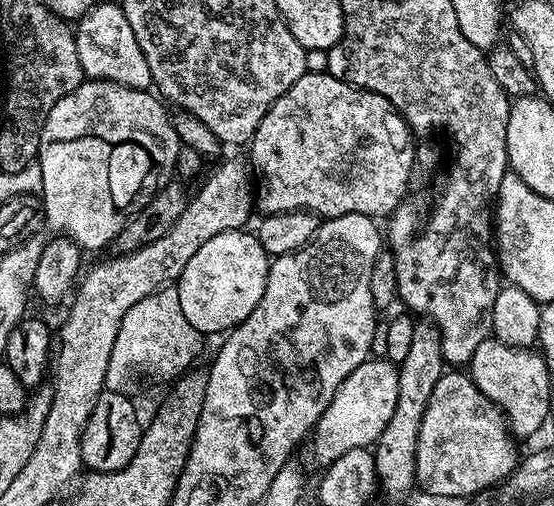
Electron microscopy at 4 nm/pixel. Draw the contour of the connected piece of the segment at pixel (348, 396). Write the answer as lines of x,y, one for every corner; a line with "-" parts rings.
387,358
379,359
364,360
358,370
345,378
317,421
310,441
312,440
312,452
320,466
331,464
350,450
371,449
390,418
394,418
394,406
398,406
400,369

